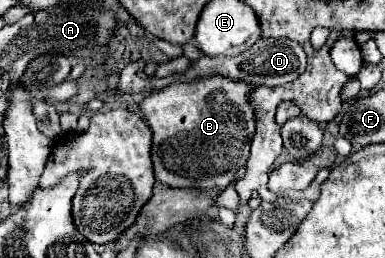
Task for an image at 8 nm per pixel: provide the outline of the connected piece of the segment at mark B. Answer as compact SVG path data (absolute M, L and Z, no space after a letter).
M195 77L193 81L173 81L171 85L153 91L143 103L141 113L153 131L153 167L155 177L167 187L227 187L237 169L249 159L249 145L255 133L253 105L249 105L251 85L233 81L229 77Z

